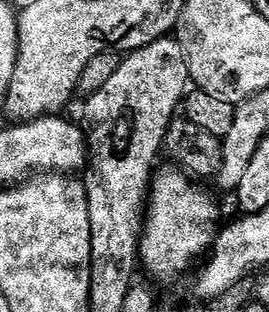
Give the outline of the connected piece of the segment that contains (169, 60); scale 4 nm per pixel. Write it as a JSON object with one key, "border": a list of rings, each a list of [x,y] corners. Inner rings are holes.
{"border":[[[161,37],[153,45],[130,52],[124,59],[127,60],[106,77],[111,81],[111,91],[127,91],[131,141],[125,148],[131,153],[131,159],[143,159],[151,165],[155,163],[155,154],[164,150],[167,129],[180,110],[181,97],[188,94],[187,58],[178,39]]]}

